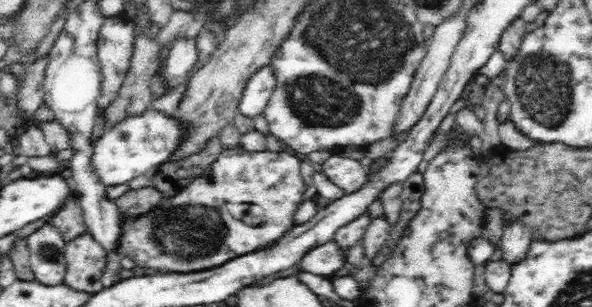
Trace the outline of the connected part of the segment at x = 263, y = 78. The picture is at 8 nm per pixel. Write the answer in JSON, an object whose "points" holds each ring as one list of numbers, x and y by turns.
{"points":[[269,66,262,67,253,73,244,86,237,111,242,113,244,117,250,117,250,119,258,117,269,102,275,85,276,78,273,77]]}

